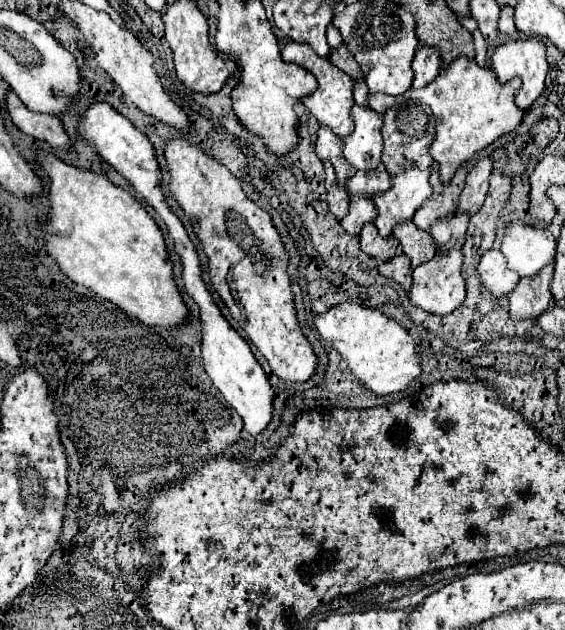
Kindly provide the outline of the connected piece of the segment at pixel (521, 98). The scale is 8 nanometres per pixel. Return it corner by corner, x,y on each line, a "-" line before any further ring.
520,37
520,39
508,41
494,51
492,63
494,63
494,71
500,79
500,83
510,83
514,77
518,77
522,81
522,89
516,95
516,105
520,109
526,111
544,93
544,79
548,75
548,63
546,63
546,45
540,39

